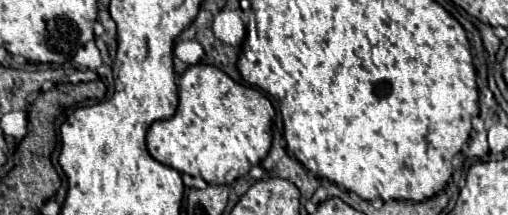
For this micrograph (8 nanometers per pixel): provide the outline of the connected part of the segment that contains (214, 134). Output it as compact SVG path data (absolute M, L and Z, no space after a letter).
M198 63L198 65L190 65L182 73L180 83L178 83L178 97L180 97L180 103L178 103L174 117L156 121L154 127L148 129L146 147L148 147L148 153L156 161L160 161L180 173L202 177L206 183L230 185L238 177L246 175L250 167L258 165L266 157L266 153L270 149L270 141L272 141L270 113L274 113L274 109L260 91L232 81L224 71L220 71L214 65Z

